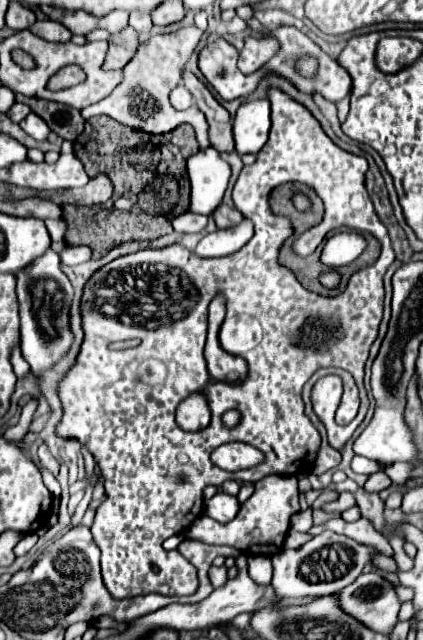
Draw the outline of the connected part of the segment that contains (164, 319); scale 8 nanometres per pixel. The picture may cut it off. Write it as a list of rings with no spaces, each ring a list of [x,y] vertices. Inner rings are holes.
[[[269,89],[267,91],[267,99],[271,103],[271,133],[269,133],[269,141],[267,145],[257,153],[257,161],[253,165],[245,165],[239,173],[239,179],[233,187],[233,201],[235,201],[235,207],[245,215],[249,217],[253,223],[255,223],[255,235],[251,237],[251,241],[241,247],[235,255],[229,255],[229,257],[223,257],[223,259],[203,259],[203,257],[197,257],[193,255],[193,251],[185,249],[183,245],[179,243],[173,243],[173,245],[167,245],[163,249],[141,249],[141,251],[135,251],[135,253],[129,253],[129,255],[123,255],[123,257],[117,257],[113,259],[111,263],[107,263],[105,267],[97,269],[91,279],[87,281],[85,289],[83,289],[83,297],[81,297],[81,327],[83,327],[83,343],[81,343],[81,349],[77,353],[77,359],[73,363],[73,367],[65,373],[65,377],[59,381],[57,385],[57,395],[61,399],[61,405],[63,405],[63,417],[61,417],[61,439],[77,439],[83,447],[89,449],[89,453],[93,455],[97,467],[101,469],[103,473],[103,479],[105,479],[105,503],[97,509],[97,515],[95,515],[95,523],[91,527],[91,533],[93,533],[93,539],[95,543],[99,545],[101,549],[101,571],[103,571],[103,581],[105,581],[105,587],[109,589],[109,593],[115,597],[115,599],[129,599],[129,597],[137,597],[137,595],[147,595],[147,593],[161,593],[161,595],[193,595],[197,591],[197,571],[195,567],[179,553],[179,551],[165,551],[163,549],[163,541],[171,535],[179,535],[179,533],[185,533],[189,525],[195,521],[195,517],[201,515],[203,511],[203,489],[207,485],[223,485],[223,481],[227,479],[233,479],[233,481],[241,481],[241,483],[255,483],[259,481],[261,477],[265,475],[273,475],[273,473],[279,473],[279,475],[303,475],[305,473],[305,467],[311,467],[311,463],[315,461],[315,453],[319,449],[319,445],[315,445],[315,427],[313,423],[305,417],[303,413],[303,401],[301,401],[301,389],[305,385],[305,381],[319,369],[319,367],[341,367],[341,369],[347,369],[359,390],[360,407],[356,417],[350,422],[349,425],[339,428],[336,422],[333,421],[333,429],[330,429],[328,433],[328,442],[335,448],[340,449],[343,447],[348,440],[351,439],[355,429],[359,427],[359,423],[363,421],[365,413],[367,413],[367,407],[369,407],[369,399],[367,399],[367,393],[365,393],[365,387],[363,387],[363,367],[365,367],[365,361],[369,357],[369,349],[373,345],[373,341],[377,339],[377,329],[379,329],[379,323],[381,323],[381,315],[383,315],[383,275],[379,275],[379,283],[371,283],[371,269],[361,269],[357,271],[351,279],[349,279],[349,285],[347,289],[336,297],[321,297],[317,293],[311,293],[307,291],[295,277],[295,273],[291,269],[287,269],[285,265],[279,263],[279,221],[283,221],[285,225],[285,231],[287,235],[291,237],[293,235],[293,227],[291,227],[291,221],[287,217],[277,217],[271,209],[269,209],[269,195],[275,187],[279,186],[279,183],[287,183],[287,181],[299,181],[299,183],[305,183],[305,185],[311,185],[315,187],[315,191],[319,193],[319,197],[323,199],[325,203],[325,217],[323,221],[319,223],[319,233],[327,233],[331,229],[337,229],[341,225],[345,227],[351,227],[355,231],[369,231],[371,235],[377,237],[377,241],[381,243],[381,257],[383,259],[383,251],[387,251],[387,265],[393,263],[395,259],[395,253],[393,253],[393,245],[391,245],[391,239],[389,239],[389,233],[387,233],[387,227],[381,223],[381,219],[377,217],[375,209],[373,209],[373,203],[369,199],[369,193],[365,189],[365,159],[363,157],[355,157],[343,149],[339,149],[323,131],[321,123],[311,115],[311,111],[307,107],[303,107],[301,103],[297,103],[295,99],[291,99],[289,95],[285,95],[283,91],[279,89]],[[223,291],[225,297],[227,297],[227,335],[231,335],[231,353],[235,355],[241,355],[247,363],[249,363],[249,373],[247,373],[247,383],[239,383],[239,385],[225,385],[225,383],[207,383],[207,365],[205,365],[205,357],[203,357],[203,347],[205,347],[205,333],[207,333],[207,307],[211,303],[211,299]],[[315,323],[321,323],[321,327],[325,331],[333,331],[337,335],[307,335],[307,325],[315,325]],[[139,337],[141,343],[134,348],[120,351],[109,351],[109,343],[113,341],[123,341],[123,339],[135,339]],[[143,359],[157,359],[161,361],[165,367],[167,367],[167,377],[161,385],[145,385],[143,379],[139,379],[139,365]],[[201,387],[207,389],[207,399],[209,399],[209,405],[211,405],[211,425],[203,431],[197,431],[197,433],[187,433],[187,431],[181,431],[175,423],[175,409],[177,405],[187,397],[191,395],[191,391],[199,391]],[[229,409],[235,409],[241,413],[241,419],[239,423],[229,429],[223,425],[221,417],[225,411]],[[231,441],[241,441],[241,443],[251,443],[255,449],[259,449],[265,459],[263,463],[259,463],[257,467],[251,467],[251,469],[241,469],[241,471],[235,471],[235,473],[229,473],[229,471],[223,471],[219,467],[215,467],[209,459],[211,451],[217,449],[219,445],[223,443],[231,443]],[[179,475],[187,475],[187,483],[179,483]]]

